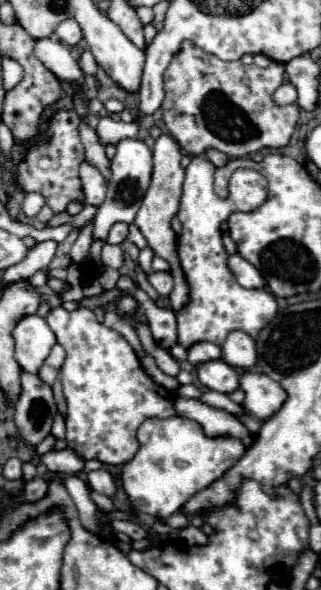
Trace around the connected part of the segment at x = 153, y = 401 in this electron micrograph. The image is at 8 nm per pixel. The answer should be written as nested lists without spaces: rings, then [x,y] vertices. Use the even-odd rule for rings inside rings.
[[[59,306],[45,320],[67,352],[61,366],[61,384],[67,402],[67,446],[85,460],[97,458],[105,464],[127,464],[139,450],[135,432],[147,418],[177,416],[169,392],[145,374],[131,344],[115,330],[99,324],[93,310],[77,308],[67,312]]]

